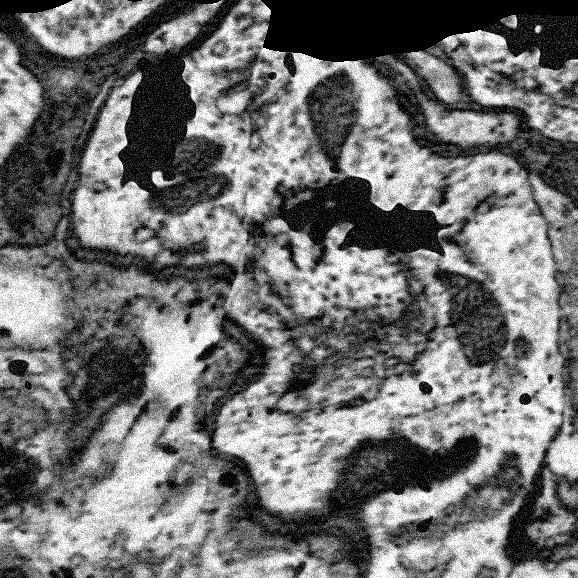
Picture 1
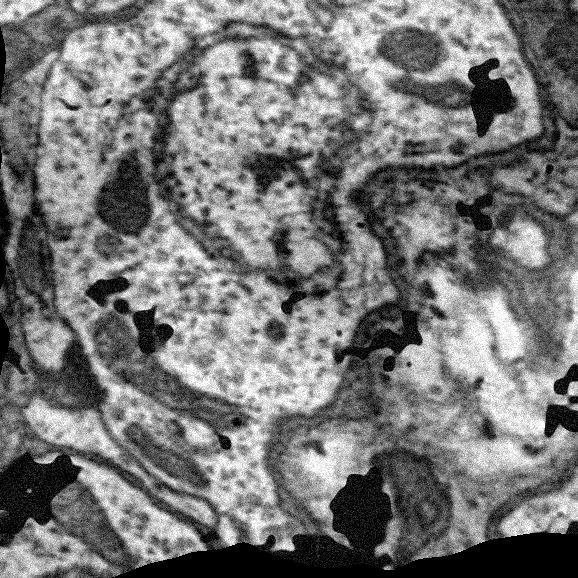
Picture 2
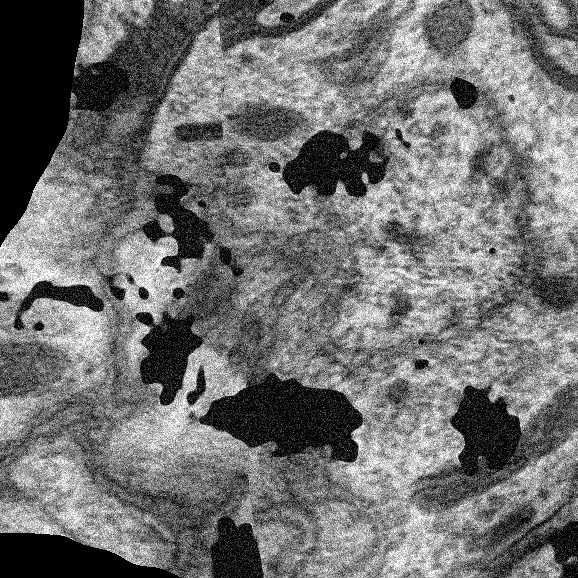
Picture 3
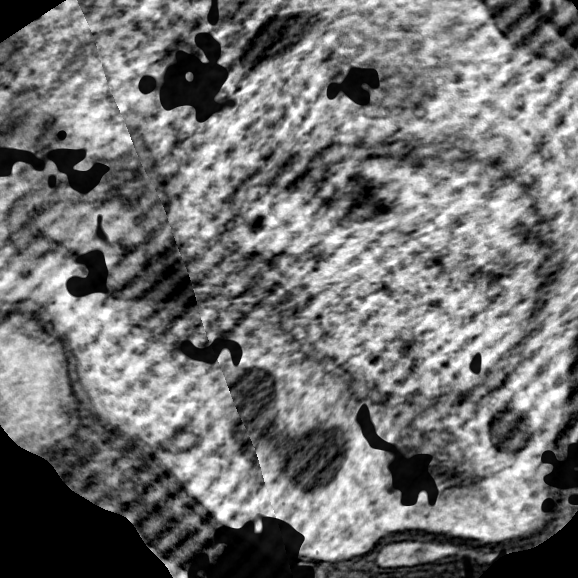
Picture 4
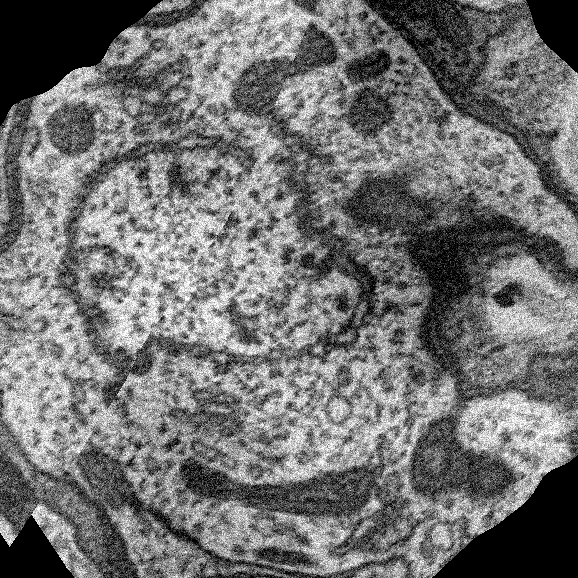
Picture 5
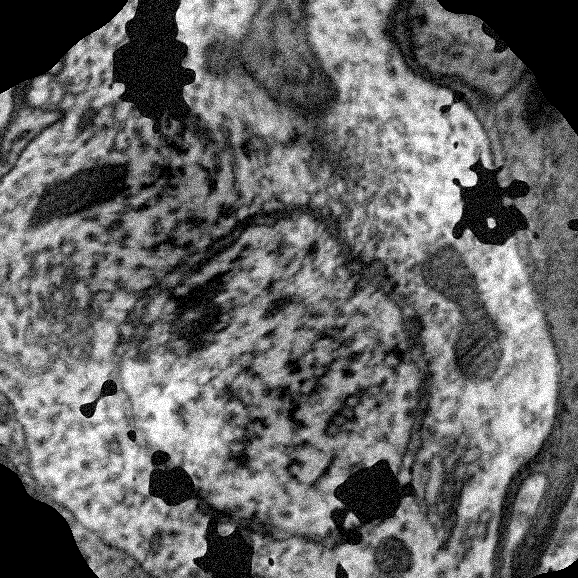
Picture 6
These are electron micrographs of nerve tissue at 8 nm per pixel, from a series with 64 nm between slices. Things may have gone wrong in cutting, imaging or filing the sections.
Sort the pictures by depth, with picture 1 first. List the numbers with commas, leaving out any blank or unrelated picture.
1, 2, 3, 5, 4, 6

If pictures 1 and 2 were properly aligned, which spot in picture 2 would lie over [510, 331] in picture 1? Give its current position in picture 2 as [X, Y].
[94, 208]

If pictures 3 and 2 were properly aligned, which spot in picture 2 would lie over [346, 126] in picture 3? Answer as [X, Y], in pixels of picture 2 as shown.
[344, 52]

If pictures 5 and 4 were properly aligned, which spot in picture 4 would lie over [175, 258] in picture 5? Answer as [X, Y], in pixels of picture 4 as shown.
[424, 287]

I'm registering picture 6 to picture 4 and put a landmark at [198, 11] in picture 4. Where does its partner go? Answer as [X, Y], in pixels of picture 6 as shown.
[77, 119]

